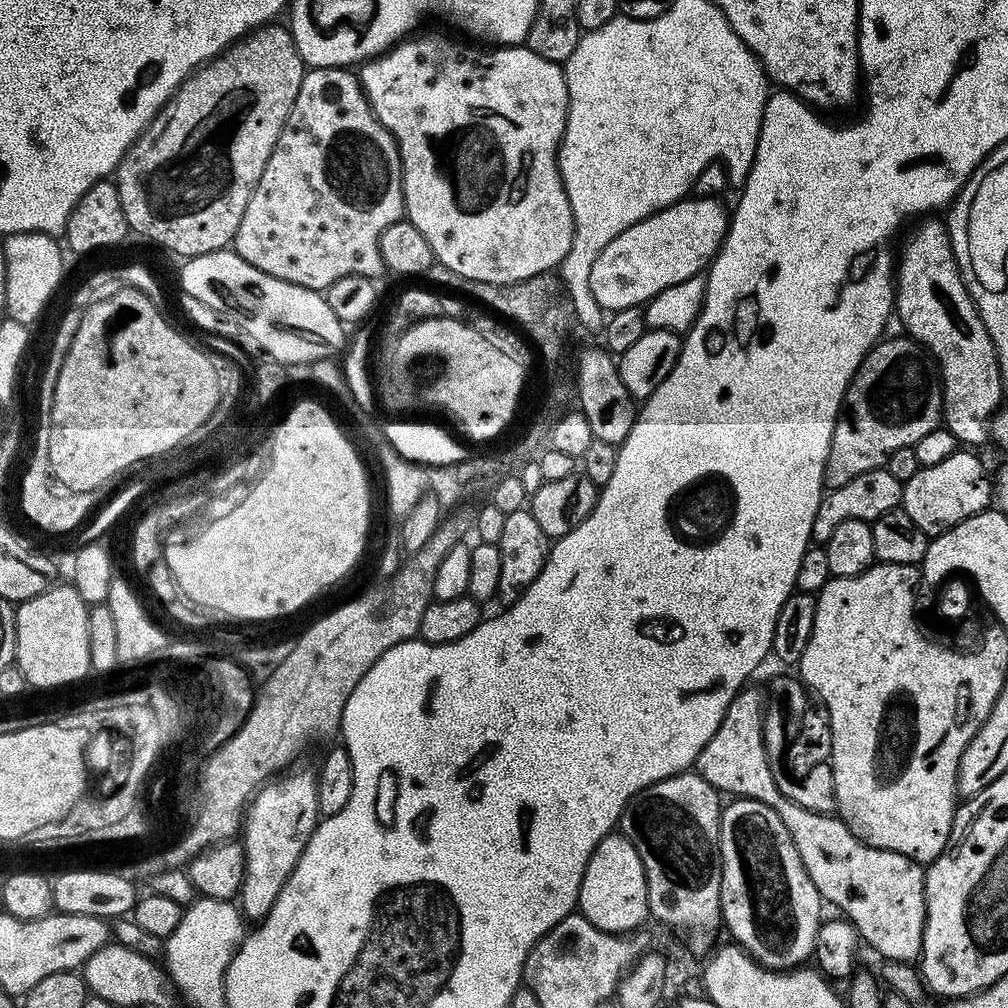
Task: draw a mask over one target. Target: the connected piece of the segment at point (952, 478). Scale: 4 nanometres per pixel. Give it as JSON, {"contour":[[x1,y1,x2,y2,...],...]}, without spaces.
{"contour":[[957,450,950,458,938,462,938,466,920,467,914,478,903,481,902,507,910,519,929,538,941,536,946,530,958,526,966,518,989,511,994,500,993,477,972,450]]}

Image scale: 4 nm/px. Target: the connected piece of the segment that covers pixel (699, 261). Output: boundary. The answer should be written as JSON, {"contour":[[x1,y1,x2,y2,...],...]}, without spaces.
{"contour":[[711,196,685,198,630,226,630,230,622,230,622,234,618,234,618,238,614,238,614,242,610,242,606,250,602,250,602,254,598,254,594,270,590,270,590,290,600,303,601,309,615,310,647,305,655,301,662,290,675,284,686,284,692,277,701,275,712,263,716,251,722,246,724,236,728,233,730,212,727,207,724,209,720,202]]}

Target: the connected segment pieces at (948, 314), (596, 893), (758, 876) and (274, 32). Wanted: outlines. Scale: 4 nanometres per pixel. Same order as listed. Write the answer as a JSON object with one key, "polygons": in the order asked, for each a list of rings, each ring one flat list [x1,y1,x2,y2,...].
{"polygons":[[[924,218,920,224,904,240,904,249,899,249,898,263,894,268,894,312,900,315,900,324,905,333,918,341,936,360,940,368,940,383,944,386,944,415,943,427,954,434,961,445,988,444,988,422,997,408,1001,407,1000,400,1006,392,1006,385,1000,377,1000,363,996,357,996,344,990,338,986,326,982,322,980,312,972,301,968,287,964,284,964,276,956,261,952,249,952,239,948,233,947,223,943,219]],[[613,830,598,842,586,866,586,874,582,874,578,908,590,923,604,932,632,934,643,920,649,919,648,887,642,858,638,858,634,842,630,842,623,832]],[[743,798,728,803,723,805,720,814,720,914,723,927,728,927,729,934,733,936,729,937,763,968,787,972,807,965,813,959,822,923,820,891,814,882,810,882,810,874,806,874,802,858,774,809,757,800]],[[273,22,270,24,265,24,259,28,255,28,254,31,249,32,247,36,242,40,237,40,231,48,227,48,225,52,220,53,219,56,214,60,209,60,207,64,201,64,199,68,196,69,192,75,185,78,180,85,176,88,176,92,171,96,167,102,164,103,164,107,156,113,156,117,148,123,147,128,141,132,140,137,135,140,133,144,128,147,127,154,120,160,120,165,117,166,114,173,114,183,118,194,122,198,122,210,126,214,126,222,128,223,129,229,133,233,136,232,140,236,145,236,148,240,153,240,156,244,161,244,164,248,169,248,172,252,177,252,180,255,180,258,187,258,189,256,201,256,202,254,210,254,211,252,219,252,221,250,227,249,229,245,233,243,236,239,236,231,238,230,238,222,242,222,242,214,246,214,246,202,250,202,250,194,254,194,254,186,258,186,258,178,262,178,262,170,266,170,266,162,270,162,270,154,274,150,274,146,278,142,278,138,282,134,282,126,286,126,286,118,290,114,290,106,294,106,294,98,298,98,298,86,302,86,302,78,304,77,306,71,306,65,304,59,298,54,296,49,296,43,292,37,291,31,287,27,284,28,280,25,280,22]]]}

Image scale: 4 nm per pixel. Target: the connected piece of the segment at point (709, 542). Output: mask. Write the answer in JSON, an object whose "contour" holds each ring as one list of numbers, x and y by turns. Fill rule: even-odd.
{"contour":[[700,472,700,476,688,480,688,484,680,484,666,502,666,526,668,533,676,544,684,544,684,548,707,550,716,548,732,528,736,528,736,516,740,513,740,492,736,492,736,484,732,484,732,476,724,476,724,472]]}

